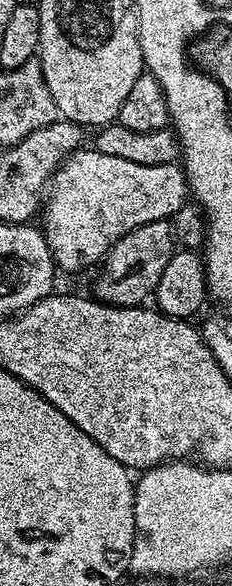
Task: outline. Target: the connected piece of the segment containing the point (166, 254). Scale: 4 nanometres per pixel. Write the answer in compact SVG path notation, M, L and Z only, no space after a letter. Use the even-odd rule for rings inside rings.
M168 220L146 223L127 232L104 257L95 284L96 299L118 307L138 307L154 293L169 258L177 250L174 228Z

